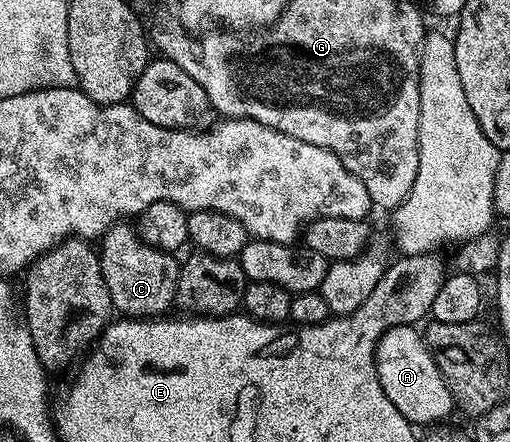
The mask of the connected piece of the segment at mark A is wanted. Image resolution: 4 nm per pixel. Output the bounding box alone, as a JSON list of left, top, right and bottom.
[377,342,454,424]

